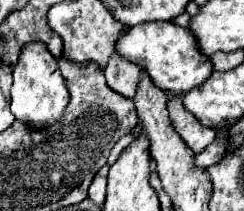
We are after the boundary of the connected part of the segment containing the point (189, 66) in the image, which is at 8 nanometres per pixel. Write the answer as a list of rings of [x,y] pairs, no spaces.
[[[146,22],[146,24],[132,26],[116,42],[116,50],[122,56],[126,56],[128,60],[142,66],[158,88],[170,90],[176,94],[184,94],[184,92],[204,84],[214,72],[210,56],[200,52],[198,42],[194,38],[196,36],[192,36],[192,32],[188,28],[182,28],[174,22]]]

